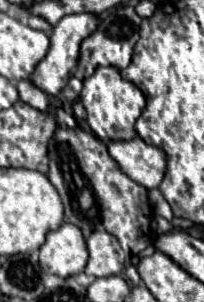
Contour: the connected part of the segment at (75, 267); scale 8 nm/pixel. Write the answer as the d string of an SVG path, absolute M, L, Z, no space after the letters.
M63 223L59 229L53 229L47 233L47 239L39 253L39 263L45 273L55 273L59 277L69 277L75 273L81 273L87 263L87 245L81 229L73 223Z

